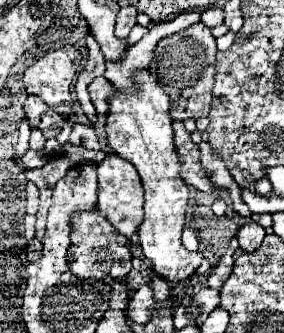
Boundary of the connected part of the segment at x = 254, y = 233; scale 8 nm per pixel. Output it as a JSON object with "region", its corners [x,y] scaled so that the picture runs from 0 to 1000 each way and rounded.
{"region":[[[880,667],[880,673],[859,673],[845,691],[838,691],[838,727],[845,727],[845,745],[859,751],[859,757],[887,757],[887,751],[901,751],[915,733],[923,733],[923,721],[930,721],[930,685],[915,679],[915,673],[894,673],[894,667]]]}

